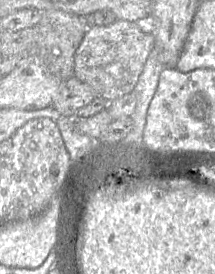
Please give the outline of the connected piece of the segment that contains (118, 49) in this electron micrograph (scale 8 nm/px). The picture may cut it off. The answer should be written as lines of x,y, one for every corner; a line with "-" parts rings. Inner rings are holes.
116,20
107,26
89,25
75,54
74,77
91,86
107,101
131,93
155,47
153,34
144,33
136,22

